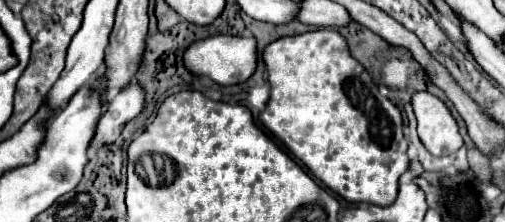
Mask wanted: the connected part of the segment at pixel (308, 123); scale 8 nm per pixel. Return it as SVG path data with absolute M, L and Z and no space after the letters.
M335 29L281 37L265 47L263 61L271 97L259 121L333 193L349 203L391 205L397 197L397 181L409 167L403 117L401 111L379 93L365 67L351 57L345 37Z

